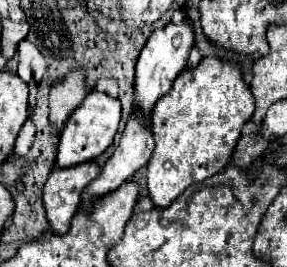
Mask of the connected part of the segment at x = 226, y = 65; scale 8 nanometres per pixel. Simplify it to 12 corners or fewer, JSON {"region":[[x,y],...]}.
{"region":[[205,57],[151,113],[147,189],[169,207],[221,173],[255,99]]}

